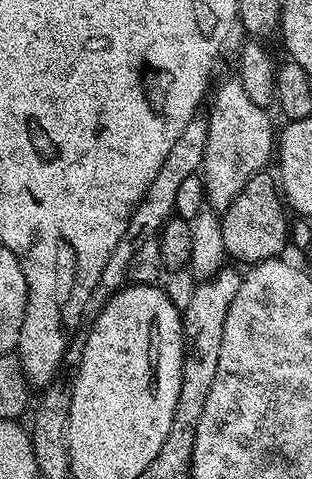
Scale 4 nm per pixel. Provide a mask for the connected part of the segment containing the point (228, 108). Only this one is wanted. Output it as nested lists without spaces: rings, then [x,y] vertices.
[[[230,74],[230,77],[224,79],[216,92],[211,93],[211,100],[210,110],[206,112],[207,138],[200,175],[206,191],[206,204],[221,214],[228,206],[232,206],[236,194],[244,190],[244,182],[248,182],[248,178],[252,178],[268,166],[266,164],[269,158],[271,161],[276,146],[276,128],[272,126],[267,109],[256,106],[252,98],[245,93],[243,80],[237,75]]]

